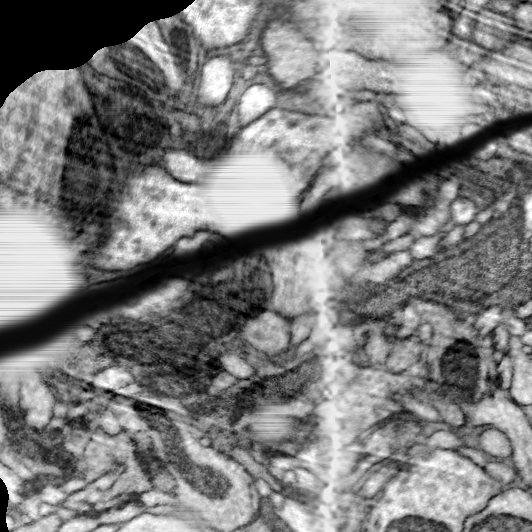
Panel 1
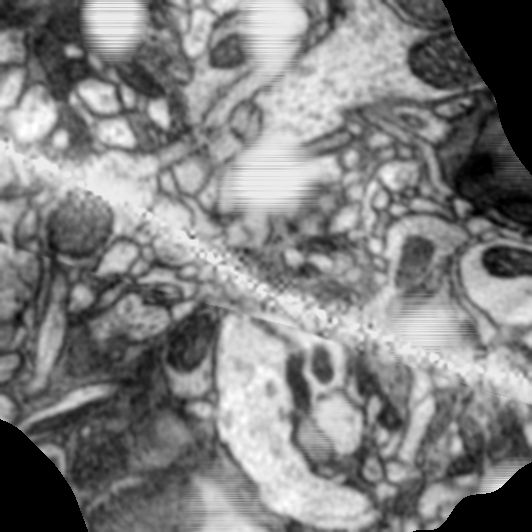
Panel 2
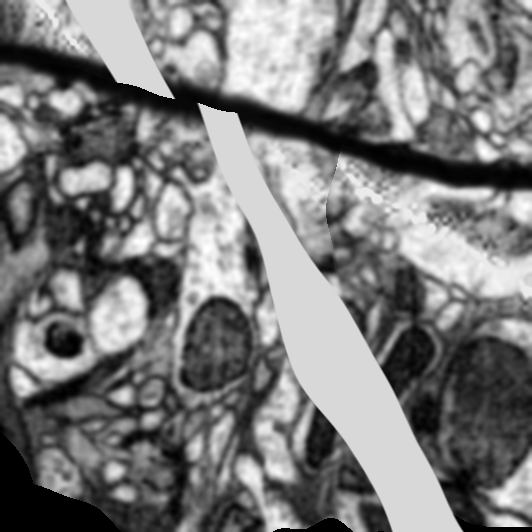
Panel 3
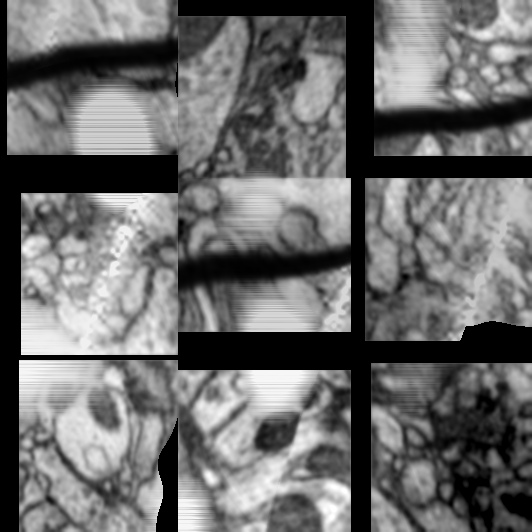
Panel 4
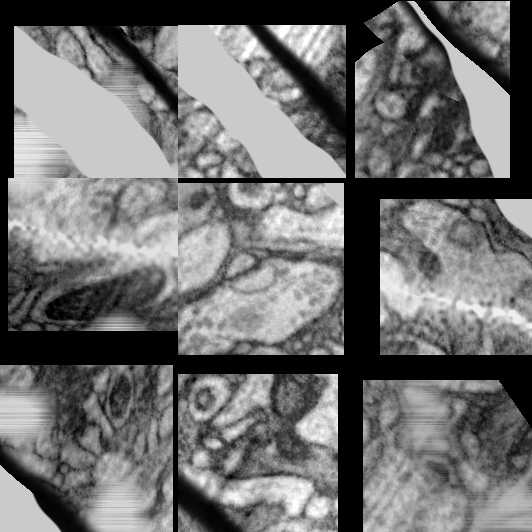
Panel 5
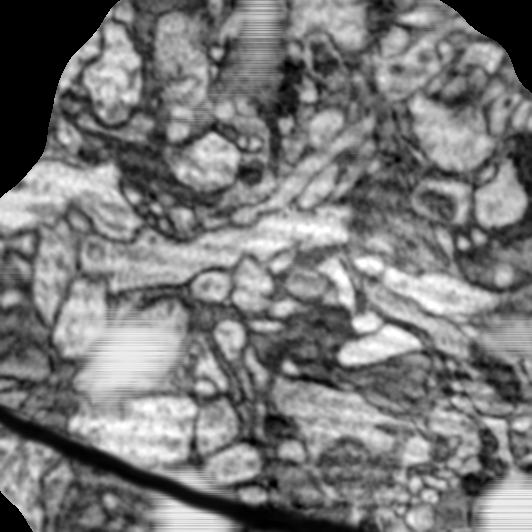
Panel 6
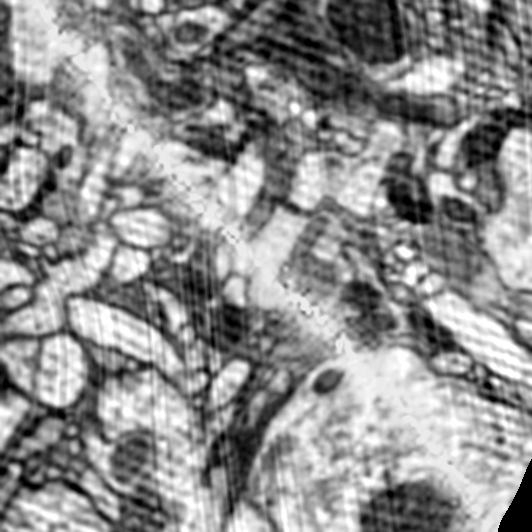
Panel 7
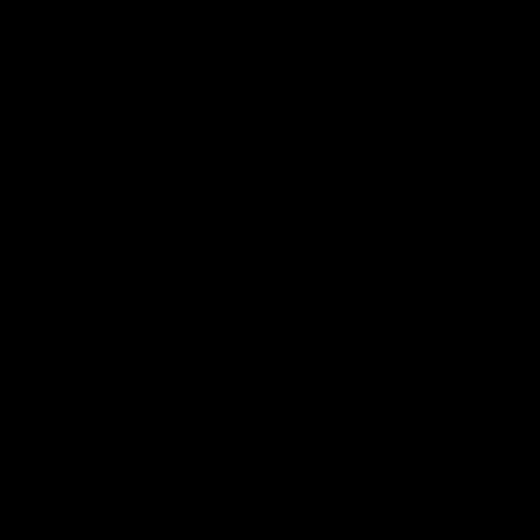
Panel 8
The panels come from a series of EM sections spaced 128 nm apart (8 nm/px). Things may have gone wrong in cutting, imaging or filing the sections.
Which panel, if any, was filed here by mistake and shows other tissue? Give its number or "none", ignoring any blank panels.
none

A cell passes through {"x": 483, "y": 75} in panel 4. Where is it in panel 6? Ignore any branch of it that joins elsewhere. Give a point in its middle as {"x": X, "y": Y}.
{"x": 205, "y": 390}

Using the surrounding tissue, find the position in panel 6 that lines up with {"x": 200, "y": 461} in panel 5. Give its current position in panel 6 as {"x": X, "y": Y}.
{"x": 475, "y": 277}

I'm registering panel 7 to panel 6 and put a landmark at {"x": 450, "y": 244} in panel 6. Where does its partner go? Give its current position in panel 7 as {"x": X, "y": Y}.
{"x": 239, "y": 36}

